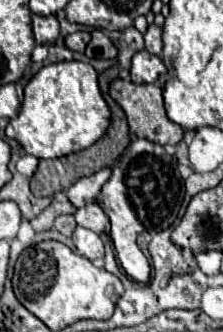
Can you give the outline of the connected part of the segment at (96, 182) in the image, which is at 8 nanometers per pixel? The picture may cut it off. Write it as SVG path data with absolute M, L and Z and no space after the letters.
M102 168L98 172L94 172L92 176L86 176L86 178L80 178L76 184L72 184L68 190L66 190L66 196L68 200L76 206L76 208L82 208L90 202L96 200L100 188L104 186L104 182L110 178L112 174L112 168Z

